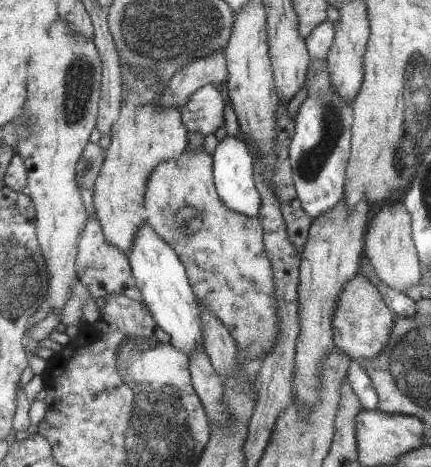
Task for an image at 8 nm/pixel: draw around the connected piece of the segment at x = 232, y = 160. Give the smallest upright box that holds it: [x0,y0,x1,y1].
[213,136,263,217]

